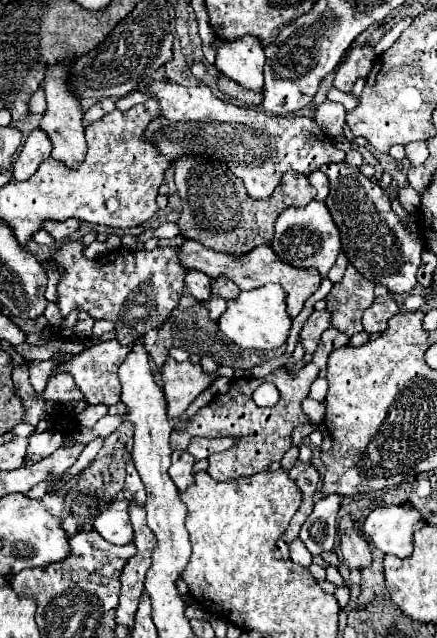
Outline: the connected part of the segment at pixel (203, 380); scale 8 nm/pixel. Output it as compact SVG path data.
M168 358L160 370L164 380L164 394L168 402L168 418L180 418L188 406L202 394L210 384L212 378L202 372L200 364L192 362L176 362Z

